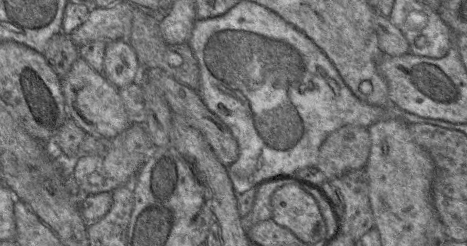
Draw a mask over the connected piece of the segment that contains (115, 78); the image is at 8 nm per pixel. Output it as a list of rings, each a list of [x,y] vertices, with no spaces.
[[[127,40],[107,43],[102,74],[117,89],[138,82],[141,66],[137,54]]]

